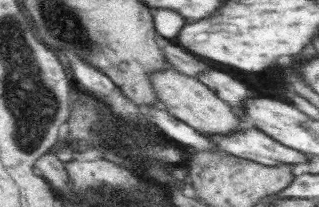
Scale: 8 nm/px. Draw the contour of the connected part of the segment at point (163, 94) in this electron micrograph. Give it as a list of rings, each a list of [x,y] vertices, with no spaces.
[[[174,67],[161,70],[161,72],[153,72],[151,83],[157,90],[157,95],[159,95],[164,108],[201,134],[231,136],[245,126],[234,108],[226,100],[223,100],[214,89],[209,88],[203,81],[193,78],[193,76],[179,72]]]

